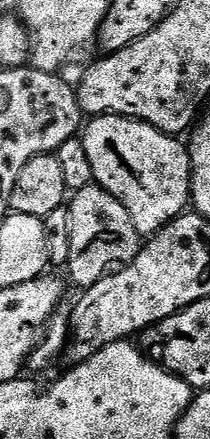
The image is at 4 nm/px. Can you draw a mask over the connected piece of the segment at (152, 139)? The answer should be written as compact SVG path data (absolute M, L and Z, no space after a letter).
M105 115L92 117L83 126L82 140L88 165L92 169L92 179L100 188L105 189L114 199L126 207L130 219L134 223L137 234L151 235L157 233L162 226L179 217L189 208L190 201L185 194L189 192L190 166L185 146L179 145L177 138L171 133L164 133L148 125L145 121L136 121L132 117L114 117Z

